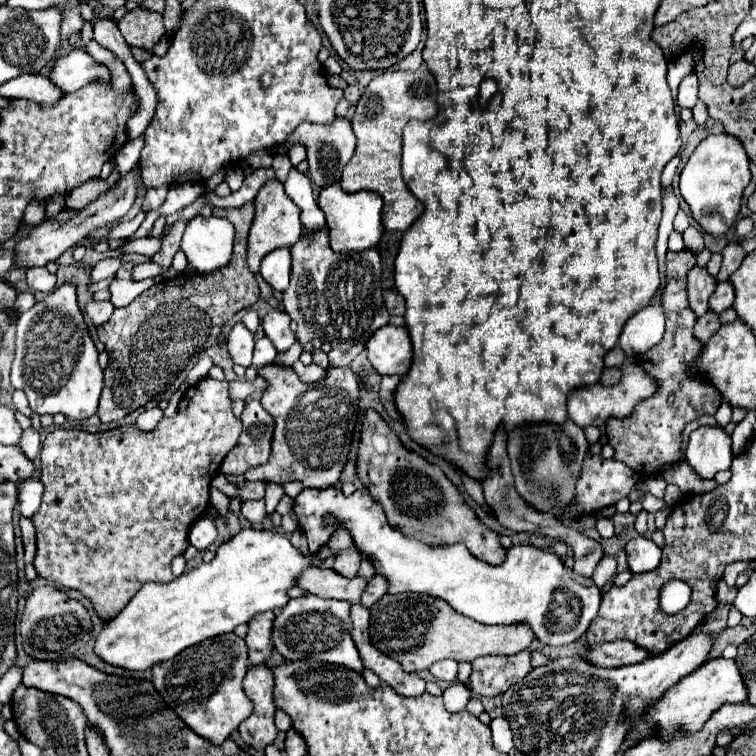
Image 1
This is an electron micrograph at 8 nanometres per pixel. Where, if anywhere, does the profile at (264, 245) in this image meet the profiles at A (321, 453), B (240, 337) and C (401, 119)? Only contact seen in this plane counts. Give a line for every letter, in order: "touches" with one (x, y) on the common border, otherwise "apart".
A: apart
B: apart
C: apart

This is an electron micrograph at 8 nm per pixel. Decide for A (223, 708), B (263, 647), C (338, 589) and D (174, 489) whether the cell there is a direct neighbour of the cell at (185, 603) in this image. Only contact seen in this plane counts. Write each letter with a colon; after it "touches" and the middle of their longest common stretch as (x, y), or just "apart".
A: touches (191, 646)
B: touches (259, 614)
C: touches (300, 573)
D: touches (135, 594)

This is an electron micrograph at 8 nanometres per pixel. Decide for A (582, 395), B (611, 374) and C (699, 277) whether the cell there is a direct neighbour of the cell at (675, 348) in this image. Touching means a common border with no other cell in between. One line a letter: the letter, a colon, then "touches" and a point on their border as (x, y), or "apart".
A: touches (642, 399)
B: apart
C: touches (686, 292)

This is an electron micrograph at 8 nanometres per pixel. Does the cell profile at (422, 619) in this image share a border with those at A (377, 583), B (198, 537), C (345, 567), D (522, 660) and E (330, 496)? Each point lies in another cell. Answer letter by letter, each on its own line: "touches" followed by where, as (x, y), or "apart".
A: touches (378, 600)
B: apart
C: apart
D: touches (500, 654)
E: touches (466, 615)

